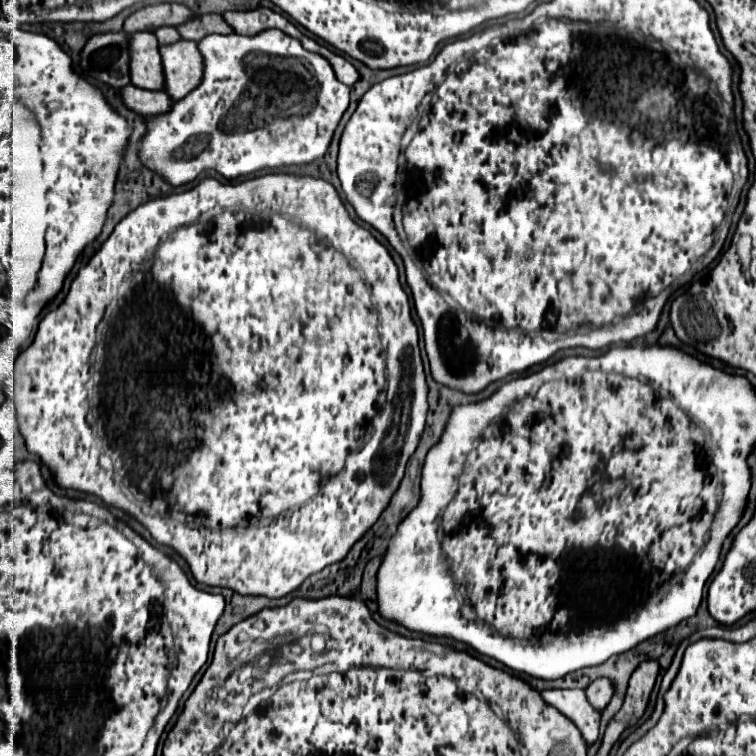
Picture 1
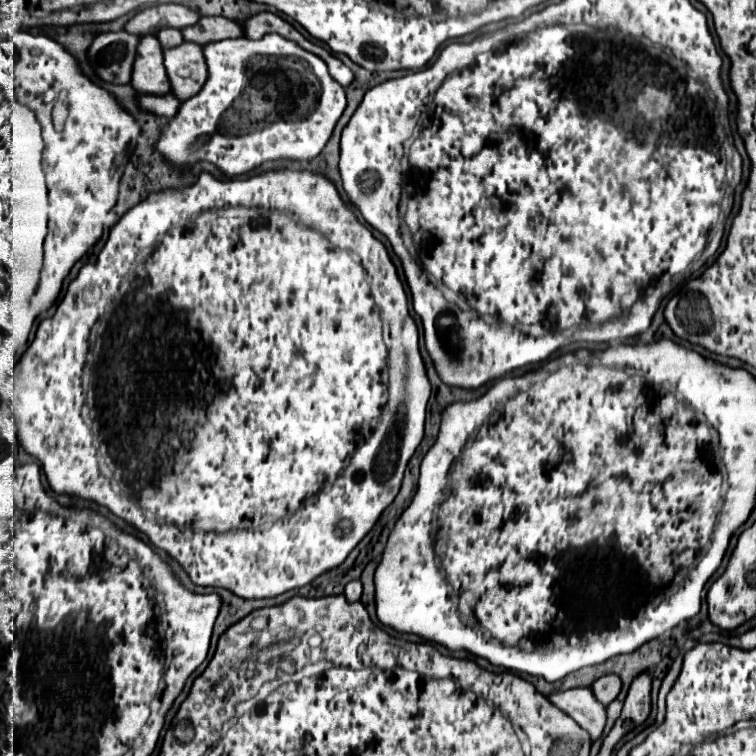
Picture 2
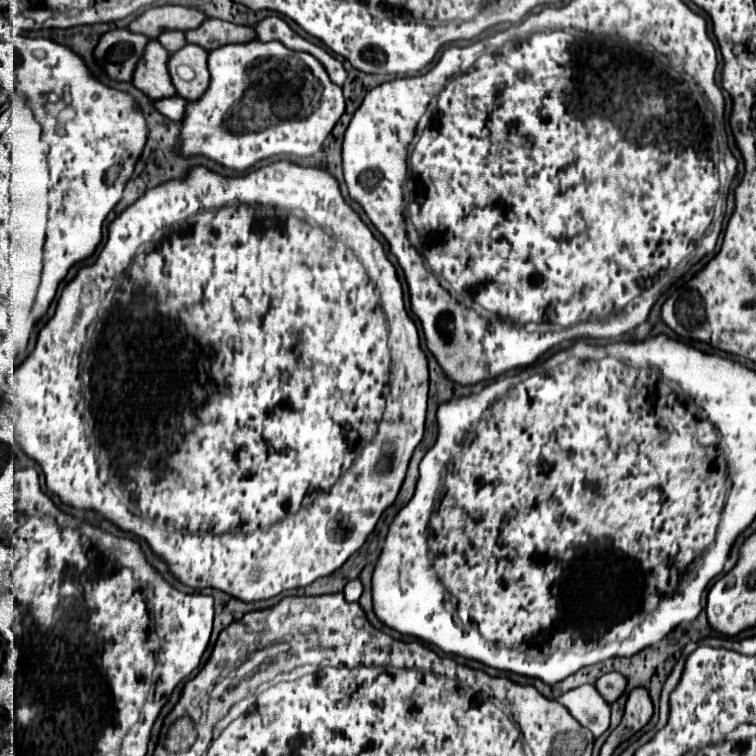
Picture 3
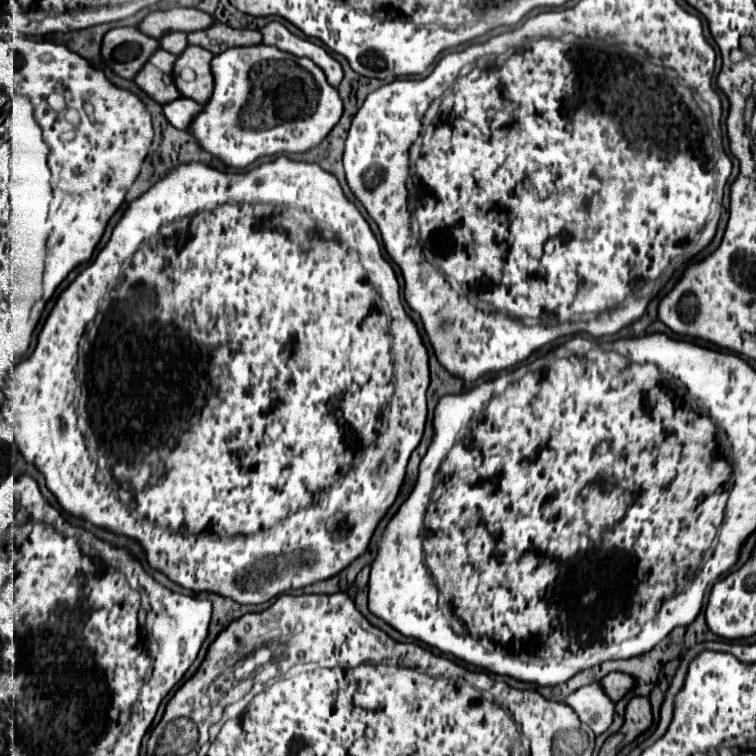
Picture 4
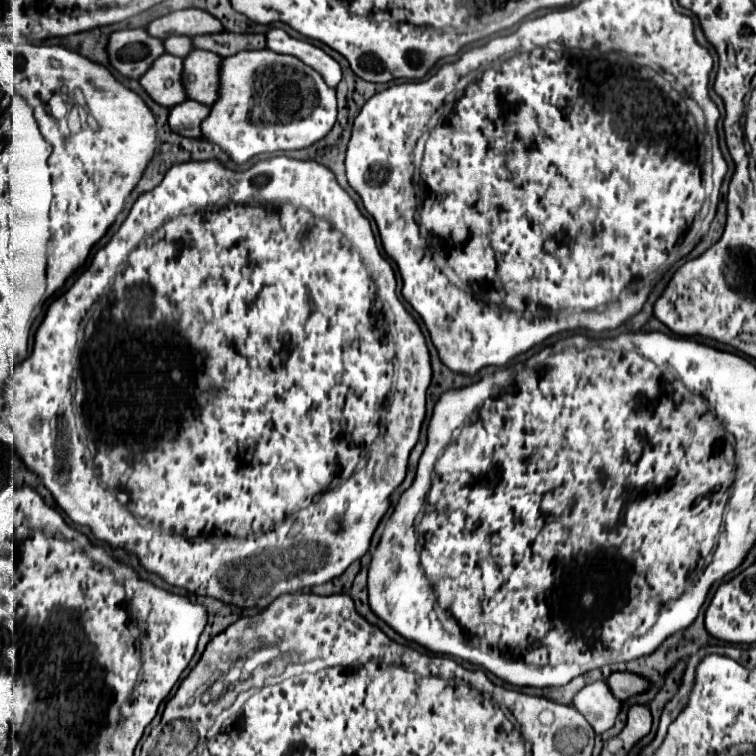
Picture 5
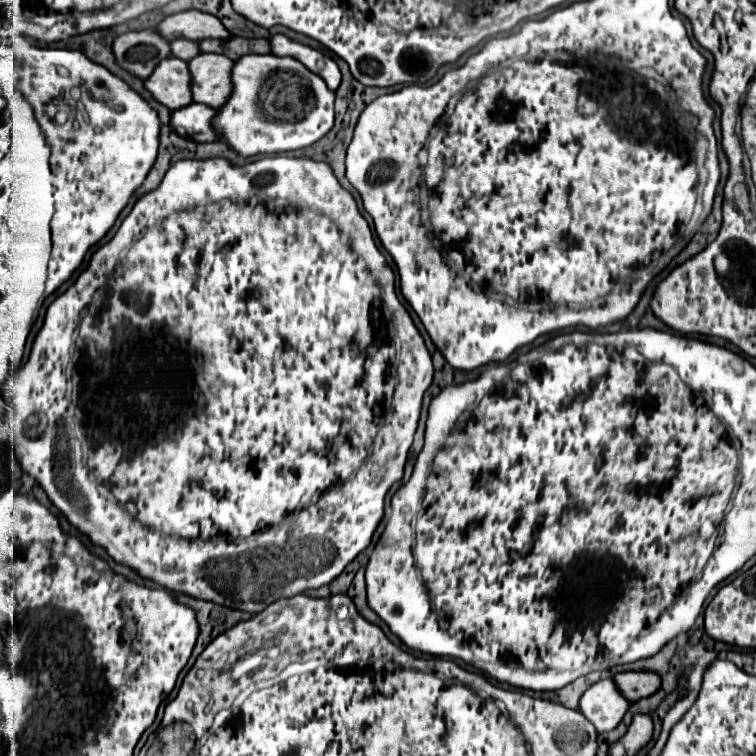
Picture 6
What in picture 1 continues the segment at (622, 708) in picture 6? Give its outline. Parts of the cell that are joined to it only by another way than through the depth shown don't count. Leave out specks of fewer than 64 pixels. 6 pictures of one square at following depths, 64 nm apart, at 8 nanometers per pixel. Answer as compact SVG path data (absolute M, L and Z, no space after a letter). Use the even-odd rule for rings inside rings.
M544 690L542 698L546 704L558 708L578 726L586 746L592 746L596 742L600 712L588 704L584 690Z

